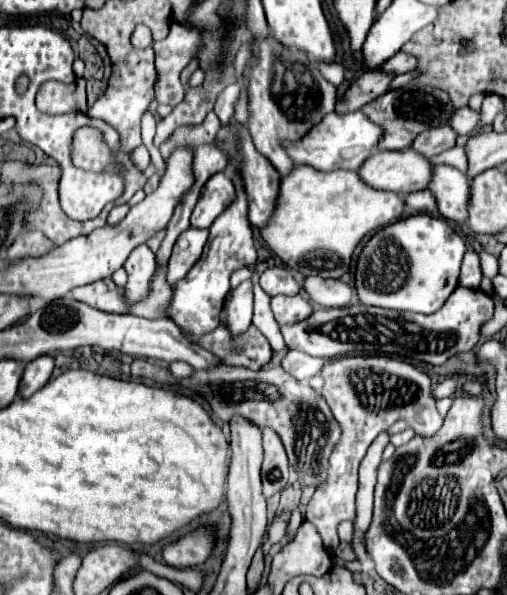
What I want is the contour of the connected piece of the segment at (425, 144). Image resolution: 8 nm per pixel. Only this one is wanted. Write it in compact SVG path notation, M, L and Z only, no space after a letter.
M449 126L445 128L433 128L433 132L423 132L423 136L417 136L413 142L413 148L425 156L437 156L449 148L455 146L457 132Z

